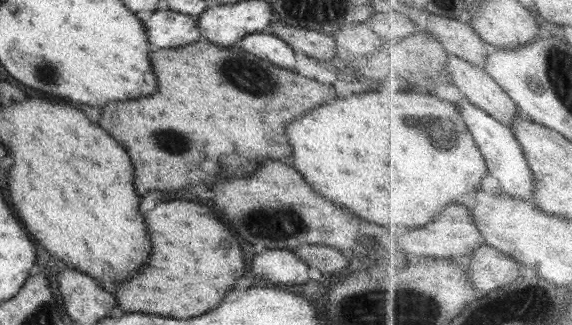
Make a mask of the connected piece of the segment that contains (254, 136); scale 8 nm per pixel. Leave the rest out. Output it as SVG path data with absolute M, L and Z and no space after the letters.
M194 42L175 50L155 50L149 58L159 82L155 96L151 96L151 100L139 98L137 102L105 104L101 120L97 122L119 144L123 142L137 172L133 184L139 194L145 194L147 190L177 190L185 184L215 184L225 178L239 178L255 172L261 162L269 158L287 162L291 158L291 146L287 144L285 126L307 114L311 108L335 98L331 84L321 84L319 80L277 68L241 48Z

